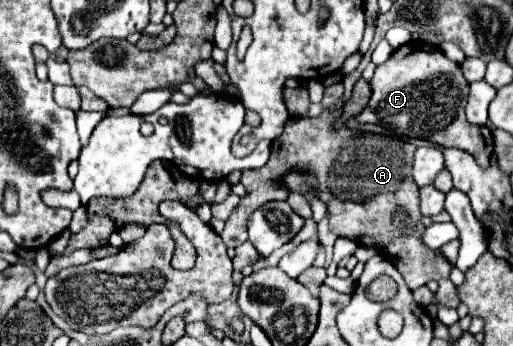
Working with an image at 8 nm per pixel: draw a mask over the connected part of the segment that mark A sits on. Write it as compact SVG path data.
M343 81L333 83L329 87L325 87L325 97L323 97L323 113L315 119L289 119L285 123L285 131L281 133L281 137L277 141L273 141L271 145L271 157L265 163L265 167L261 169L247 169L241 175L241 185L245 187L247 195L241 197L239 205L231 211L225 229L221 233L221 239L227 247L239 247L241 243L247 241L247 219L249 215L259 209L263 203L267 201L277 201L277 199L285 199L289 195L289 191L283 191L281 187L271 187L271 179L279 179L279 175L283 175L283 171L287 171L287 167L311 167L311 171L315 171L315 175L319 175L319 197L327 203L329 209L329 227L337 237L347 237L359 245L381 245L381 253L389 257L389 261L395 265L395 269L403 275L405 283L409 285L409 289L417 289L421 285L425 285L427 281L437 281L439 289L437 289L437 299L439 303L447 305L447 307L457 307L459 305L459 297L457 297L457 287L453 285L453 281L449 279L449 273L453 269L453 265L441 255L441 251L429 249L421 239L423 239L423 231L425 225L421 223L423 215L419 211L419 187L413 181L411 175L411 167L413 167L413 155L415 155L415 145L411 145L409 141L401 141L395 137L383 137L383 135L371 135L371 133L351 133L349 129L341 127L339 131L331 131L333 121L341 115L341 109L331 115L329 107L333 103L337 103L343 97Z

